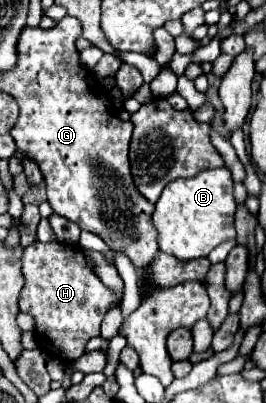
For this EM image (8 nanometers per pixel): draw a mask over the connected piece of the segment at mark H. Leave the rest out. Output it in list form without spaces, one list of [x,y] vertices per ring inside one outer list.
[[[37,241],[25,247],[23,275],[25,287],[21,291],[19,307],[35,319],[35,335],[41,339],[37,345],[59,359],[79,359],[85,353],[87,341],[99,335],[105,313],[123,299],[123,293],[111,291],[95,275],[87,265],[85,253],[77,245]]]

